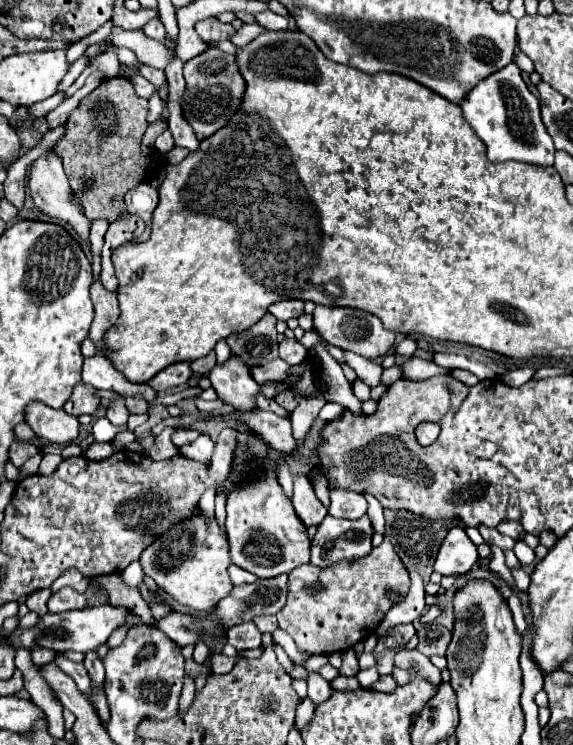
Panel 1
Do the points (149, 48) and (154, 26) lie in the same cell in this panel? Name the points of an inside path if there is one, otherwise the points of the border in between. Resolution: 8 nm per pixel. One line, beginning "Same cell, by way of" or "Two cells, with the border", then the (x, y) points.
Two cells, with the border (142, 30), (149, 37), (151, 37), (151, 39), (155, 39), (155, 41), (159, 41), (159, 43), (162, 44), (167, 43)

